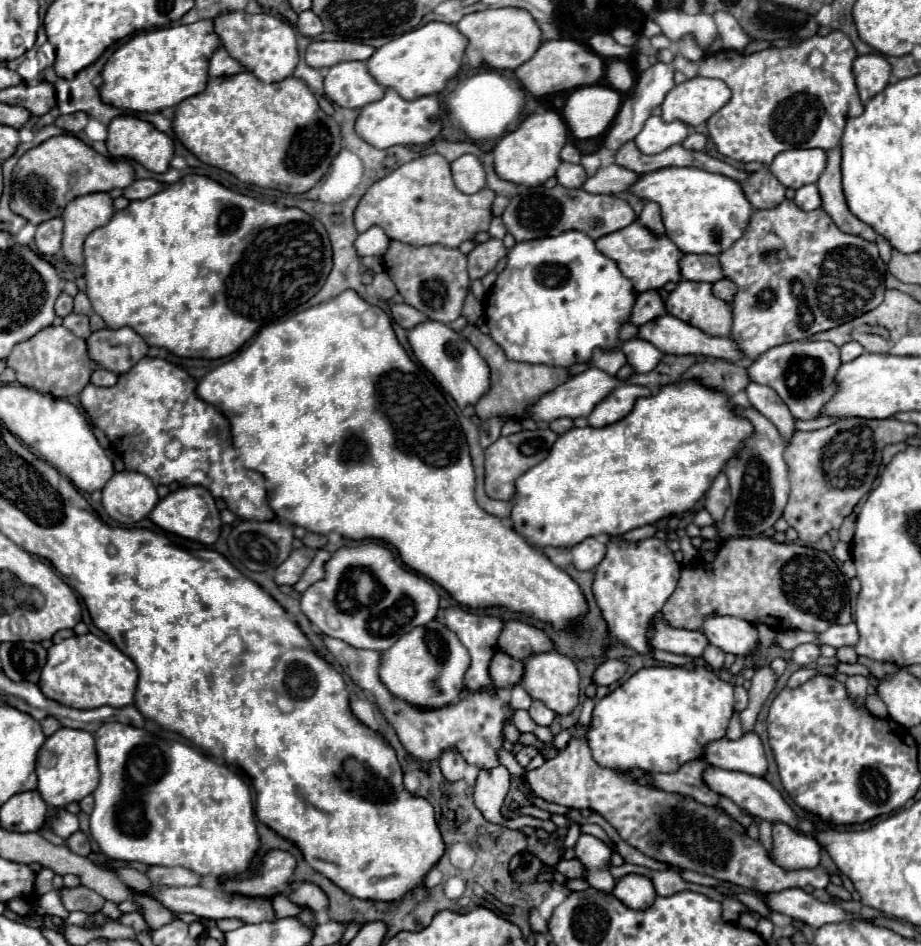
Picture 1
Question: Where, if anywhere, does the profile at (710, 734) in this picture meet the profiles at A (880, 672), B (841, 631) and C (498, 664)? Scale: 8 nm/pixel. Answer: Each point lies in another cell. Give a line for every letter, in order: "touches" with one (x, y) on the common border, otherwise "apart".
A: apart
B: apart
C: apart

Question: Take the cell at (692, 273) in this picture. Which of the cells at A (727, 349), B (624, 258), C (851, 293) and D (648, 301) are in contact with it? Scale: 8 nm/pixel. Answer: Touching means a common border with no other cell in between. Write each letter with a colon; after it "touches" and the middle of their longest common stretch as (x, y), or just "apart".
A: apart
B: touches (679, 266)
C: touches (721, 266)
D: apart

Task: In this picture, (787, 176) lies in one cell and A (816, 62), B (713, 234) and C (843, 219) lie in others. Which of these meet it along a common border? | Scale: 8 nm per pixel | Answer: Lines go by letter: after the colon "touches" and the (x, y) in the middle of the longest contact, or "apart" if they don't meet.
A: touches (796, 148)
B: apart
C: touches (825, 168)

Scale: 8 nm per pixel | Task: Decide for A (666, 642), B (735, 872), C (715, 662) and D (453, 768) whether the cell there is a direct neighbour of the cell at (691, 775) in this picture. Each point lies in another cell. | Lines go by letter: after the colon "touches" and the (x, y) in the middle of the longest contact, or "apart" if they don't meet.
A: apart
B: touches (684, 795)
C: apart
D: apart

